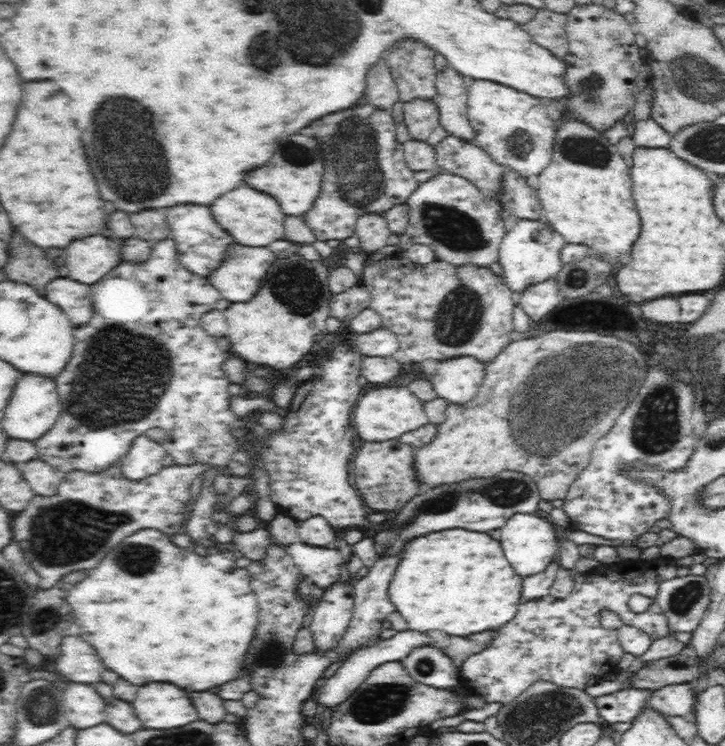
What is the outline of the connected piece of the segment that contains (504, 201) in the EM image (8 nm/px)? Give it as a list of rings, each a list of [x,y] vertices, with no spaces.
[[[505,168],[499,204],[503,217],[508,214],[532,221],[538,221],[544,217],[537,189],[520,174],[510,169]]]

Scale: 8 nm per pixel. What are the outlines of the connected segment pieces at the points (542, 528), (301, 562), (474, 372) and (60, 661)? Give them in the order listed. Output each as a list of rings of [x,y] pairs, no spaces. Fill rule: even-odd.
[[[516,513],[500,528],[502,550],[518,576],[526,579],[532,575],[539,575],[558,558],[560,540],[556,537],[552,525],[553,523],[544,517],[533,515],[533,513]]]
[[[300,542],[284,547],[293,564],[296,564],[297,571],[304,578],[310,576],[322,588],[339,581],[340,566],[344,557],[338,549],[313,547]]]
[[[457,357],[452,360],[441,361],[437,372],[430,375],[430,384],[436,391],[436,396],[444,399],[448,404],[464,405],[475,398],[484,380],[485,364],[470,357]]]
[[[64,636],[59,651],[55,665],[60,678],[92,685],[102,680],[102,662],[96,650],[80,636]]]

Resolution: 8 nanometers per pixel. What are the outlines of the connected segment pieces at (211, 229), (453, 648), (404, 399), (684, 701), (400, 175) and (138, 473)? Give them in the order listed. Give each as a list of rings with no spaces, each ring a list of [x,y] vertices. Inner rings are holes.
[[[183,204],[166,207],[165,211],[171,238],[176,243],[179,263],[189,273],[195,274],[203,280],[210,280],[212,273],[225,259],[231,257],[229,256],[229,250],[240,244],[218,224],[206,205]],[[226,253],[227,257],[225,257]]]
[[[484,632],[484,634],[476,634],[476,636],[444,636],[444,634],[436,634],[437,647],[441,648],[450,657],[457,667],[473,654],[482,652],[490,646],[492,638],[496,636],[496,632]]]
[[[378,388],[370,390],[356,401],[351,413],[351,424],[356,433],[357,442],[379,443],[399,439],[402,435],[416,432],[429,424],[423,404],[408,388]]]
[[[692,683],[673,684],[653,691],[648,706],[664,717],[687,718],[693,712],[695,694]]]
[[[363,103],[325,116],[304,128],[304,136],[312,134],[320,140],[320,148],[324,152],[324,158],[328,160],[319,197],[312,205],[312,212],[308,212],[308,216],[302,216],[318,240],[342,241],[355,236],[355,224],[360,216],[368,212],[384,214],[396,204],[404,203],[420,186],[420,182],[416,181],[416,174],[406,165],[404,145],[396,141],[396,129],[397,123],[391,111],[382,111]]]
[[[142,435],[130,447],[128,454],[118,465],[122,477],[130,481],[139,481],[156,474],[162,467],[162,459],[167,452],[160,443]]]

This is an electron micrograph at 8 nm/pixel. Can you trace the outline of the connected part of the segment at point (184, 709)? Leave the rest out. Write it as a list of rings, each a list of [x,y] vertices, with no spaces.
[[[146,684],[131,705],[144,729],[168,730],[199,720],[188,696],[174,684]]]

